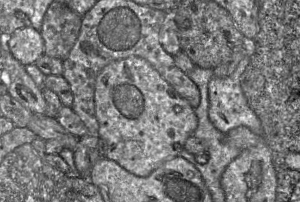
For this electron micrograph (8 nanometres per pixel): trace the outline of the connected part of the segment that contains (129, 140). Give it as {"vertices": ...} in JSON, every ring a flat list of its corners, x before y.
{"vertices":[[137,56,114,61,103,68,96,78,94,102,98,134,104,143,102,156,141,177,150,175,164,162,178,157,184,150,185,141,193,136,198,126,198,117,190,103,148,61]]}

